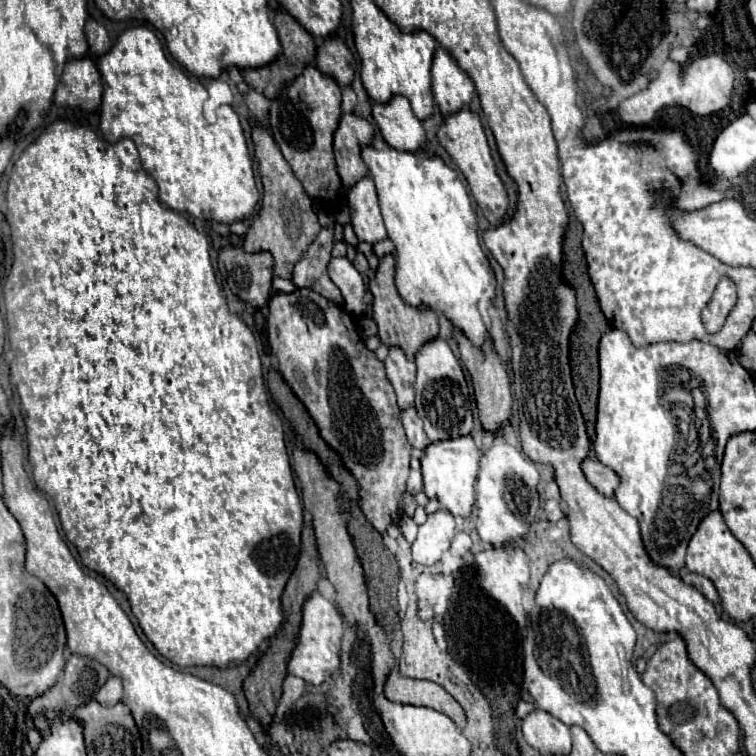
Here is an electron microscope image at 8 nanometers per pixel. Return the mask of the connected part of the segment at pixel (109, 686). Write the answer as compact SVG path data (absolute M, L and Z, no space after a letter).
M108 677L108 681L96 693L96 701L104 707L112 707L122 699L122 683L118 677Z

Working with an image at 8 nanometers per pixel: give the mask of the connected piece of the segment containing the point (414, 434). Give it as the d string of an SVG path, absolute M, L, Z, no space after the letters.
M406 409L402 411L402 425L404 425L404 431L406 431L406 437L410 441L412 447L424 451L430 441L422 429L422 419L416 415L416 409Z

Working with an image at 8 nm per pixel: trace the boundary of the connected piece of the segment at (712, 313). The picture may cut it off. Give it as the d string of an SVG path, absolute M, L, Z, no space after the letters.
M722 279L714 291L712 301L702 310L703 323L719 326L722 329L734 305L736 305L736 285L730 279Z

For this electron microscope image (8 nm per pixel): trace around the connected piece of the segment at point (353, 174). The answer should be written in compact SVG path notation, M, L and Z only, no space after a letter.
M344 113L334 135L334 157L342 183L350 189L362 177L368 177L368 167L360 157L362 147L374 141L374 127L358 117Z

